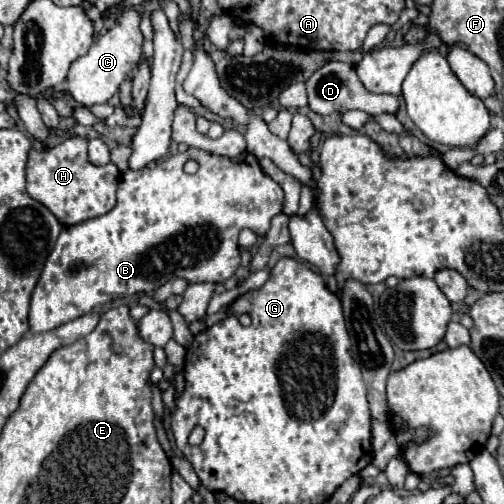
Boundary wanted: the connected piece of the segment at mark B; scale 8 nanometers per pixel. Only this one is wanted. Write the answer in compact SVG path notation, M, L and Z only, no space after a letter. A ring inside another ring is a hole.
M188 148L186 152L174 154L168 160L158 162L156 168L124 172L116 198L118 202L110 212L74 226L66 226L60 232L32 294L32 334L54 330L110 300L140 292L154 292L172 278L186 278L188 282L224 282L232 278L240 266L236 244L238 232L250 228L256 236L266 236L272 218L282 212L284 204L282 188L262 172L256 156L244 152L228 158L200 148ZM188 158L198 160L200 168L196 174L184 172L182 166Z

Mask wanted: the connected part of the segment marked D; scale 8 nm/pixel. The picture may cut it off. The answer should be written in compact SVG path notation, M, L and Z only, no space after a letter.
M328 62L320 70L316 70L310 80L306 82L308 90L308 106L316 114L332 114L332 112L346 112L346 110L364 110L370 116L380 116L380 114L396 114L400 110L400 100L398 96L388 96L388 94L374 94L364 88L360 82L356 70L348 62Z

